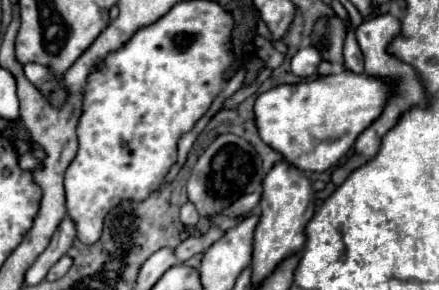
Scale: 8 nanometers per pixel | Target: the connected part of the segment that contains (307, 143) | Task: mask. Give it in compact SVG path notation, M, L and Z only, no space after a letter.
M343 70L341 74L331 74L331 76L325 76L319 80L299 82L293 86L277 86L277 88L261 94L255 102L255 120L257 120L259 136L263 138L263 142L267 142L277 152L281 152L289 164L293 164L301 170L307 170L307 172L309 170L325 172L325 170L337 166L337 162L353 146L359 132L363 132L363 128L367 128L367 124L371 124L383 112L387 96L389 96L389 90L383 80Z

